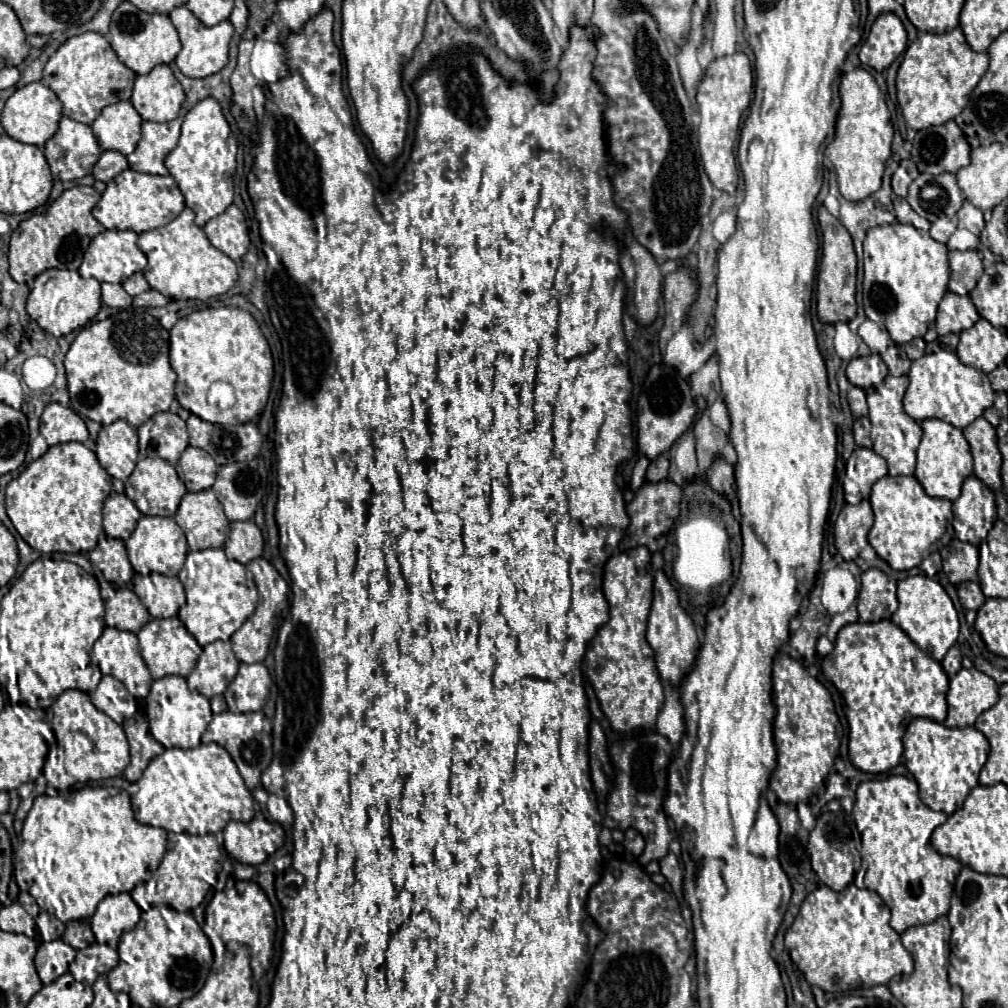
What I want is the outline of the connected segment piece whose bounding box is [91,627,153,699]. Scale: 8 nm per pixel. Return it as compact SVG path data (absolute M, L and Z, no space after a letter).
M105 627L103 635L93 645L91 661L93 661L93 664L98 665L103 675L113 675L115 679L119 679L127 687L127 691L131 695L135 695L137 699L147 697L153 679L151 679L151 673L149 673L149 669L147 669L147 665L145 665L145 661L141 657L139 641L137 641L135 633L119 631L119 629L113 629L113 627Z

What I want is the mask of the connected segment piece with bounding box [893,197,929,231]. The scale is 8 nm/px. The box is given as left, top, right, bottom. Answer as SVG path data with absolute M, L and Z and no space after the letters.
M895 197L893 205L895 205L895 217L897 217L899 223L909 223L909 225L913 225L917 229L923 229L923 231L929 229L929 221L925 217L917 215L903 197Z

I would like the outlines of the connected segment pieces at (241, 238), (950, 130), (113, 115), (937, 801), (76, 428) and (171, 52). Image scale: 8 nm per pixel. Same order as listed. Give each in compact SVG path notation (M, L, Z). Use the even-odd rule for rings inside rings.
M231 205L225 213L213 217L203 229L211 245L223 251L233 261L241 259L247 253L249 231L243 213L235 205Z
M955 121L921 129L915 135L911 159L921 173L957 173L971 163L971 147Z
M119 101L115 105L107 105L93 121L91 129L101 149L113 149L129 155L141 137L141 123L143 119L131 103Z
M913 719L905 729L903 745L905 765L919 785L921 801L947 815L957 811L969 791L979 785L979 771L989 755L989 741L975 727L945 727L933 719Z
M49 403L41 415L41 435L49 445L79 441L85 443L89 439L89 431L85 421L71 409L61 403Z
M123 1L113 17L111 17L111 31L107 35L113 51L117 57L137 75L147 75L155 65L159 63L171 63L175 55L181 51L181 43L177 37L177 29L173 27L169 15L151 15L145 11L139 11L129 1Z

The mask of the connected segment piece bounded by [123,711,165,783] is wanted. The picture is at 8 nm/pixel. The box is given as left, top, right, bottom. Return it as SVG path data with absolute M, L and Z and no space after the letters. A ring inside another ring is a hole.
M141 711L135 713L129 721L125 721L123 729L131 745L131 761L125 767L125 777L127 781L135 783L141 777L143 769L149 765L149 761L163 753L165 747L153 739L153 735L149 733L147 717Z

